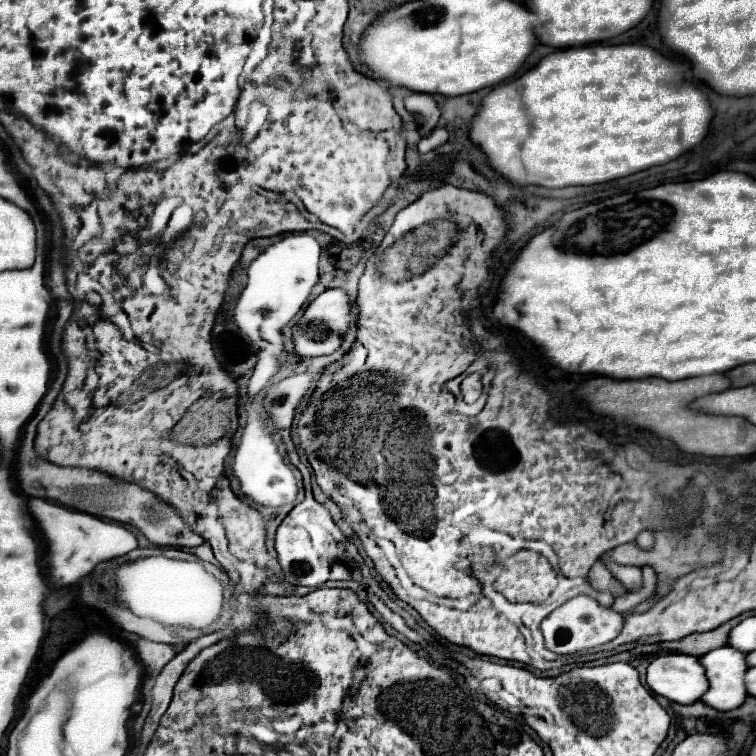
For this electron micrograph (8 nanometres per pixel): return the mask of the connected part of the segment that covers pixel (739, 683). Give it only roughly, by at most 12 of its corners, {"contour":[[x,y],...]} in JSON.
{"contour":[[723,646],[701,656],[705,704],[727,712],[747,700],[747,656]]}

